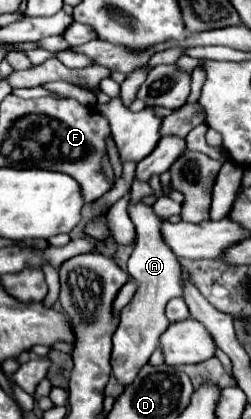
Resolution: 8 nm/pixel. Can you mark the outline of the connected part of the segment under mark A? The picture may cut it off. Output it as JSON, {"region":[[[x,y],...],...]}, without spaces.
{"region":[[[144,203],[128,207],[128,213],[138,233],[136,247],[128,259],[128,273],[132,279],[136,279],[138,291],[134,299],[122,309],[120,325],[112,337],[112,343],[114,343],[112,371],[116,381],[122,387],[130,385],[130,381],[134,381],[134,377],[140,373],[142,365],[148,363],[150,355],[158,347],[158,337],[170,325],[168,319],[164,317],[166,303],[174,297],[182,297],[182,269],[180,269],[180,263],[176,261],[176,255],[162,241],[162,235],[160,235],[162,219],[152,211],[152,207]]]}

